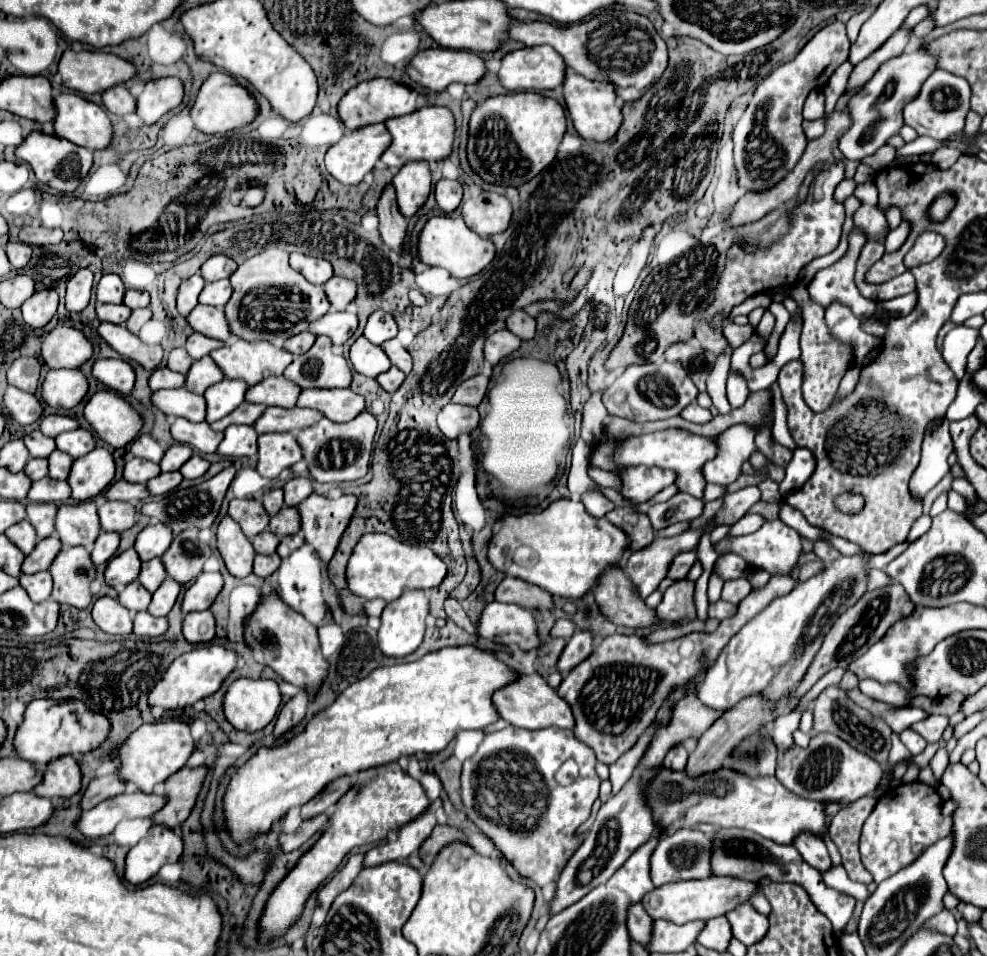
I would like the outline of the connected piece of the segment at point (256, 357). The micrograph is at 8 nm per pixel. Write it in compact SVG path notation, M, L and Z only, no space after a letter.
M238 338L228 346L212 350L210 358L222 368L226 378L238 378L252 386L268 376L282 376L294 356L270 342L246 342Z

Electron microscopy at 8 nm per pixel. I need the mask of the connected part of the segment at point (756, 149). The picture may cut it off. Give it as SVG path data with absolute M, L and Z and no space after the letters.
M836 20L818 30L794 60L778 66L756 86L746 114L734 126L734 158L742 188L770 188L796 166L808 144L802 132L802 104L812 88L824 86L832 72L848 60L848 50L846 26Z

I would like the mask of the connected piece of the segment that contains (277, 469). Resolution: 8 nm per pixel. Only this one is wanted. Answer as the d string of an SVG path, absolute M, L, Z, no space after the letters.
M260 434L258 436L258 466L264 478L276 478L282 470L302 460L302 450L294 434Z

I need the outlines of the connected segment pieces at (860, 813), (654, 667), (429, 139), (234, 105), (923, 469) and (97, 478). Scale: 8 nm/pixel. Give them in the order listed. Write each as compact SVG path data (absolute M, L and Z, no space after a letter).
M864 796L856 802L850 802L832 818L832 824L828 830L832 842L838 846L840 854L842 854L842 865L848 873L848 878L866 885L872 882L872 874L864 868L864 864L860 860L858 844L860 844L862 826L866 822L868 814L872 814L876 802L878 800L874 796Z
M772 576L770 584L760 588L760 592L750 592L746 600L740 602L738 614L734 618L722 620L714 632L690 632L682 638L650 644L644 636L614 634L600 642L600 646L580 662L558 688L558 696L564 698L574 714L574 734L578 740L592 746L596 758L604 764L612 764L636 742L636 736L648 728L664 692L700 672L700 656L706 656L712 664L728 640L760 610L764 610L774 598L788 594L796 586L792 576Z
M422 106L406 116L398 116L398 118L390 118L384 122L392 142L390 146L384 150L384 154L380 156L380 160L390 166L390 168L400 168L402 164L406 164L408 160L440 160L444 156L450 154L452 150L452 142L454 142L454 116L448 108L444 106Z
M214 72L202 82L202 86L196 94L196 100L190 108L190 116L200 132L226 134L234 128L240 128L240 126L246 126L248 122L252 122L252 118L256 116L256 110L258 110L256 100L250 96L250 92L246 88L242 88L230 74Z
M944 418L940 426L936 426L922 444L922 460L912 474L910 492L914 500L922 500L950 470L948 456L954 452L952 436L948 430L948 420Z
M94 448L86 456L74 460L68 484L72 488L72 498L84 502L100 494L114 478L114 460L106 448Z

